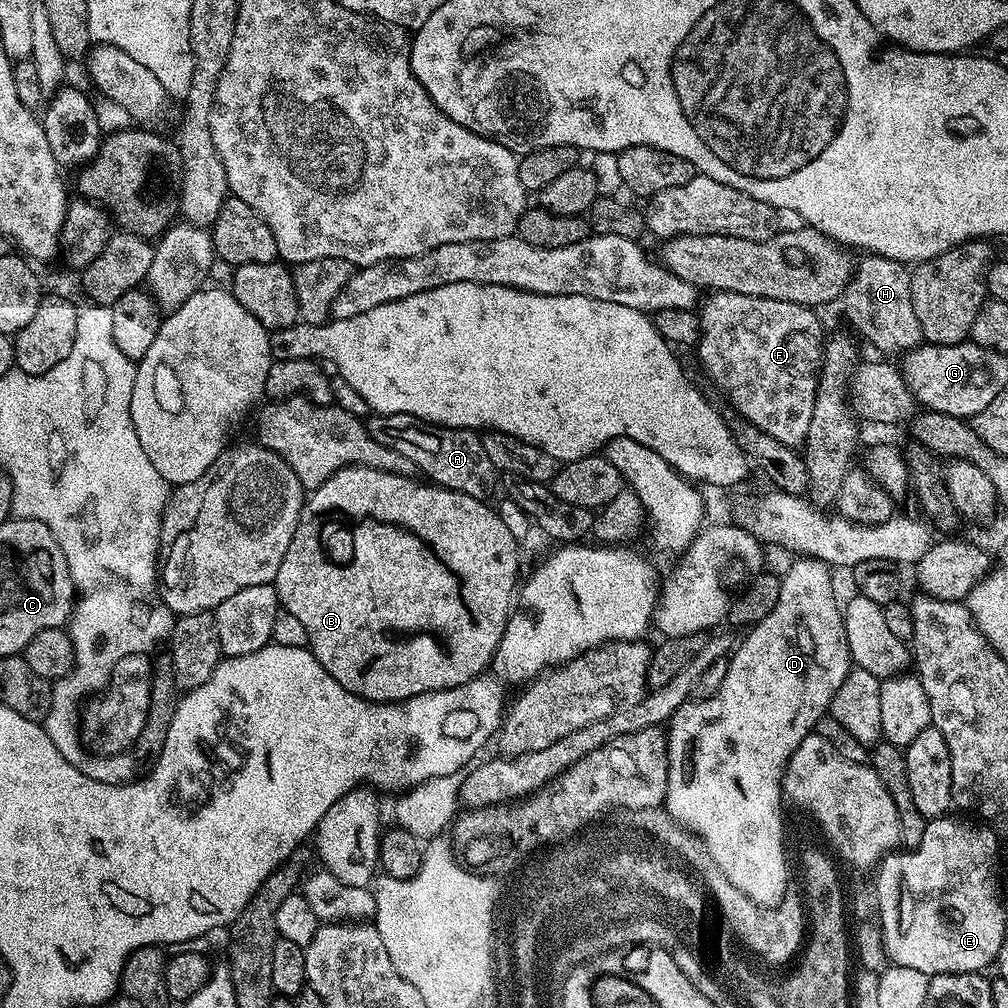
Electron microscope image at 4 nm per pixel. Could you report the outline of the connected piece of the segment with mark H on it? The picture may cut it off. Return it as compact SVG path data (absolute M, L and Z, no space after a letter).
M868 254L863 258L865 260L861 264L859 261L858 271L842 297L842 304L853 312L853 326L888 358L892 358L895 352L907 354L920 347L924 335L922 326L918 326L918 314L914 314L911 271L885 256Z

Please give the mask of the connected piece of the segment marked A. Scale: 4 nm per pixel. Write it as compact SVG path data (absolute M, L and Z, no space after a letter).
M372 414L367 417L366 423L368 436L382 442L382 446L390 446L390 450L398 450L398 454L410 458L410 462L414 462L421 473L425 472L423 475L431 483L462 494L470 494L483 501L487 501L488 495L495 490L498 473L494 462L490 462L490 457L486 455L486 450L482 447L479 431L471 428L443 428L440 424L429 424L427 420L420 420L410 414Z

